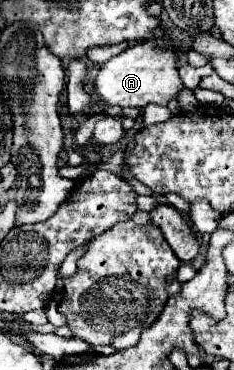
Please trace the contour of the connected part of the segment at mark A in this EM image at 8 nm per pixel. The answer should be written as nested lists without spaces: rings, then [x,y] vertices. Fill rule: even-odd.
[[[161,37],[143,43],[135,43],[117,57],[103,63],[95,77],[95,93],[105,105],[119,107],[139,107],[143,109],[149,103],[167,105],[169,99],[177,97],[183,89],[183,83],[177,75],[177,53],[173,39]]]

